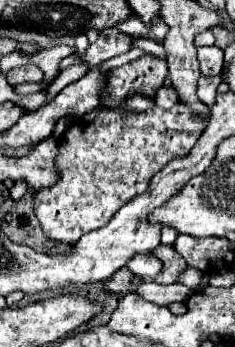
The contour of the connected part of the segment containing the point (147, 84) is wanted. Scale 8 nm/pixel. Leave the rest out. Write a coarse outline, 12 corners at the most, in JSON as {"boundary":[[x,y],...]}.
{"boundary":[[142,55],[108,73],[102,105],[118,107],[122,93],[154,99],[166,61]]}

